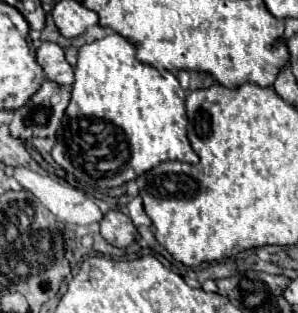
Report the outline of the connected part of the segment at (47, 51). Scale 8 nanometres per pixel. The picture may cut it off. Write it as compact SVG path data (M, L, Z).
M43 43L37 49L37 63L43 67L45 77L63 87L73 85L73 67L67 63L63 49L57 43Z

